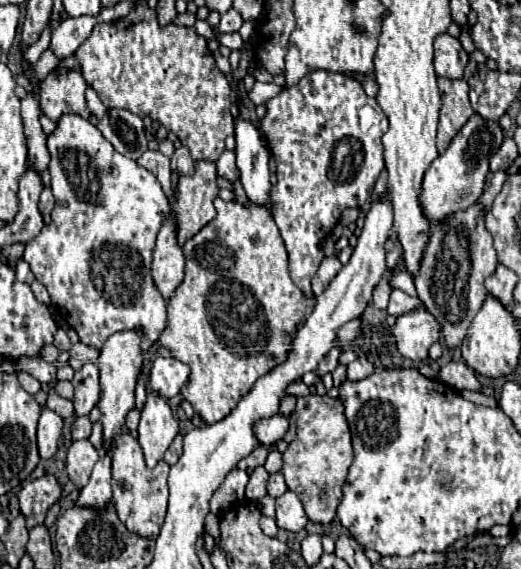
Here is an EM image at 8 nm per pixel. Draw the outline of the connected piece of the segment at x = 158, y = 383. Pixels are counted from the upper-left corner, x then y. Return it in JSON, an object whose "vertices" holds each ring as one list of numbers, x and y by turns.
{"vertices":[[158,357,152,363,148,383,150,383,150,389,154,393,170,399,170,397,176,397,180,393,188,375,190,375,190,367,186,367,182,361,172,359,172,357,170,359]]}

